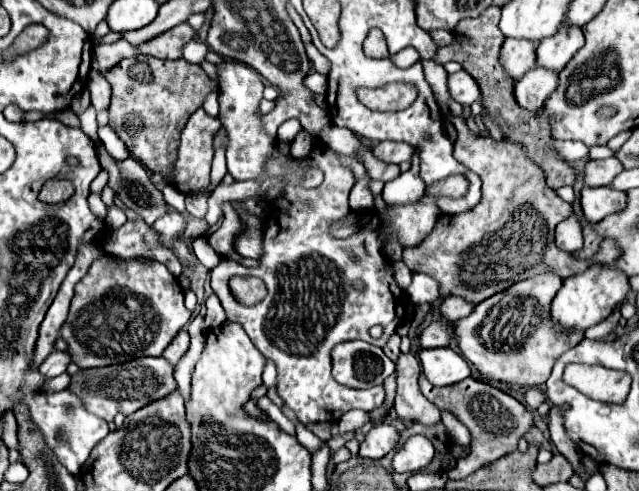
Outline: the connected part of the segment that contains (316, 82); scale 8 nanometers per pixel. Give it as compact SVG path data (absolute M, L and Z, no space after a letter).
M314 72L314 74L310 74L310 76L306 78L306 86L308 86L312 92L316 92L316 94L326 94L326 76Z

